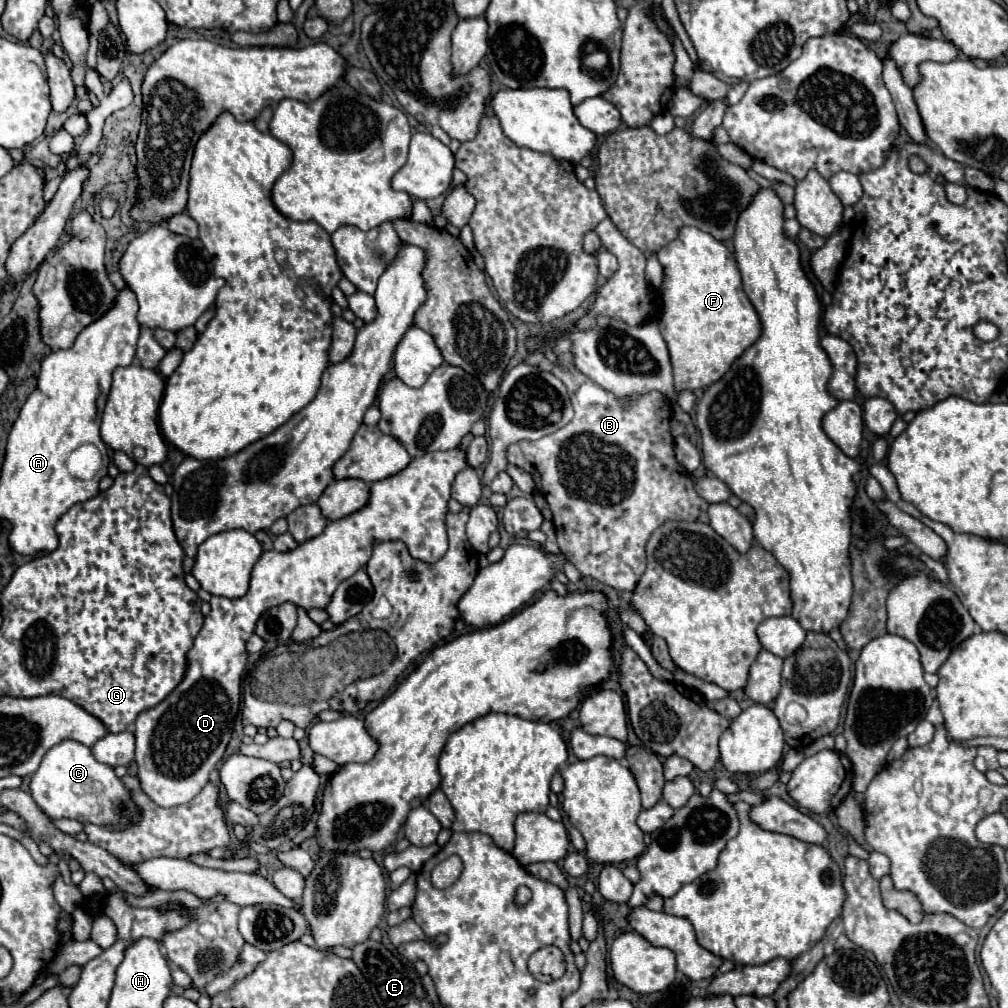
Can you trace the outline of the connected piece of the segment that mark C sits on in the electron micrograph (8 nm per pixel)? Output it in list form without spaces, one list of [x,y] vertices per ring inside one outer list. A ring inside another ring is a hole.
[[[62,741],[44,755],[38,771],[30,779],[30,795],[52,819],[66,817],[114,829],[122,829],[140,819],[140,813],[136,811],[124,783],[114,775],[114,769],[98,763],[90,747],[80,745],[78,741]]]

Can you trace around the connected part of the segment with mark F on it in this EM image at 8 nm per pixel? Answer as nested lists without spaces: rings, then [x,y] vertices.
[[[684,227],[656,257],[664,267],[664,281],[658,289],[664,309],[658,325],[670,351],[676,391],[708,387],[760,337],[760,319],[742,289],[734,255],[710,233]]]

